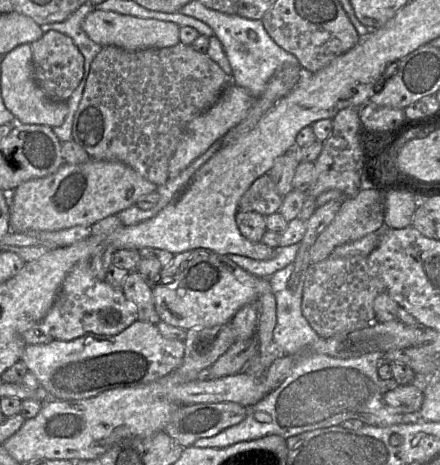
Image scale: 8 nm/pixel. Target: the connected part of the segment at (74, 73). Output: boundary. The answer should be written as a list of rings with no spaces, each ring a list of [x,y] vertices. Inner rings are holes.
[[[48,31],[43,36],[32,42],[32,66],[37,85],[46,97],[52,101],[67,101],[84,74],[84,57],[73,42],[65,34],[57,31]]]

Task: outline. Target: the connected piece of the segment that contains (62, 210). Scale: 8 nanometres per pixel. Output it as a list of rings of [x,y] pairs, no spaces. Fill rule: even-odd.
[[[89,159],[76,165],[64,163],[53,174],[28,180],[9,193],[10,230],[36,233],[74,226],[91,227],[135,205],[139,198],[156,191],[157,187],[122,162]]]

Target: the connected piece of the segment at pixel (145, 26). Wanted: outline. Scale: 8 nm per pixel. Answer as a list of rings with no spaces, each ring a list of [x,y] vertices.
[[[92,10],[83,20],[82,29],[92,41],[102,47],[116,46],[125,50],[141,50],[171,47],[180,43],[178,24],[124,15],[114,11]]]

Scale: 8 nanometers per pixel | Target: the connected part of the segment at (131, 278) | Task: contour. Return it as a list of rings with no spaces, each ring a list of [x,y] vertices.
[[[129,272],[122,286],[126,299],[137,309],[137,320],[157,325],[161,322],[154,305],[152,288],[136,272]]]

